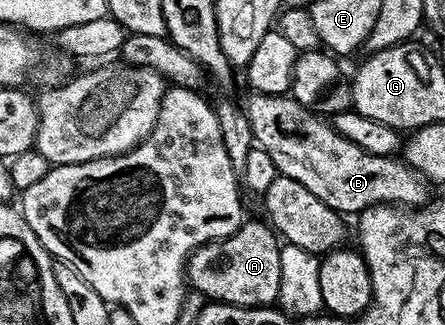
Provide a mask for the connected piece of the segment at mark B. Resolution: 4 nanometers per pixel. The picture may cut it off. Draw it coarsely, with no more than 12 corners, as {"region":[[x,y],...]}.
{"region":[[291,95],[242,109],[279,175],[336,212],[429,203],[403,159],[366,154]]}

